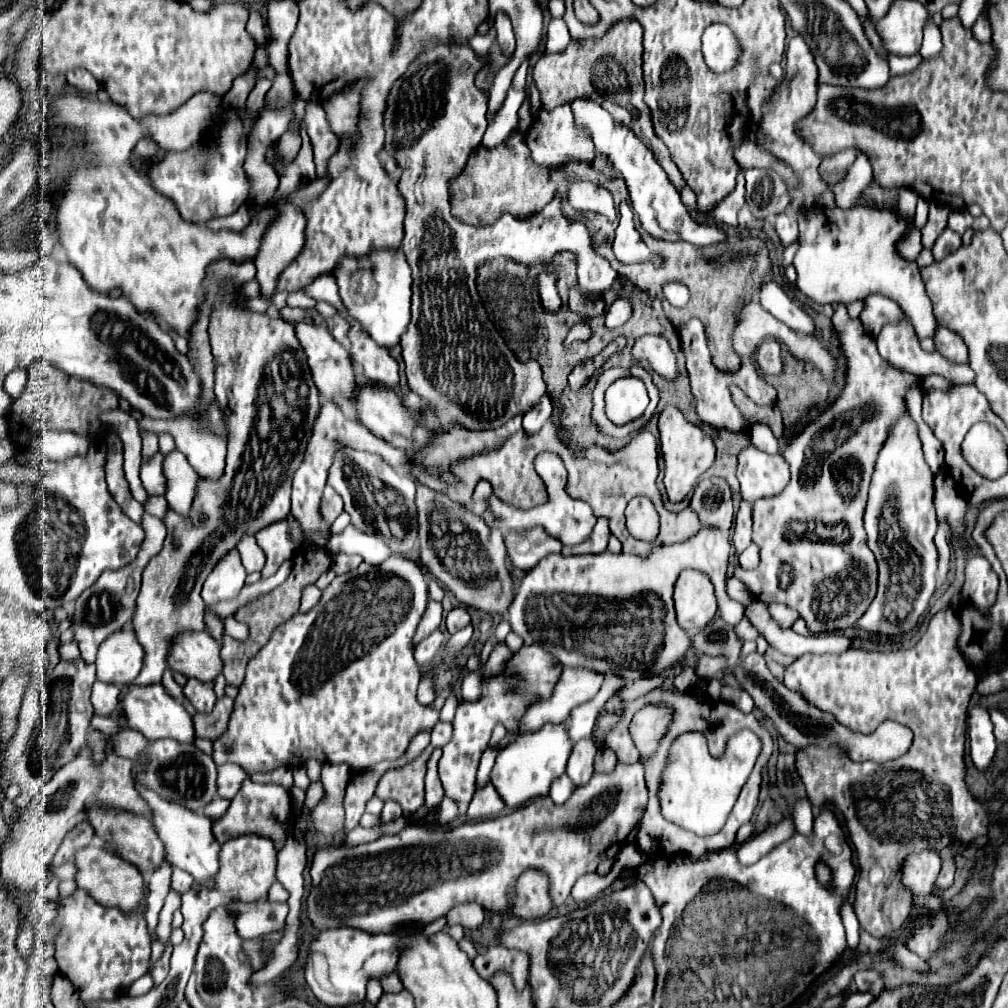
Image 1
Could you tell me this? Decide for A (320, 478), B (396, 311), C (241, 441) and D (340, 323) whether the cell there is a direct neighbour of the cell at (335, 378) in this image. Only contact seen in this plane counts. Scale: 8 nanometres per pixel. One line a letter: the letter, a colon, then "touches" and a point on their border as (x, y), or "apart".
A: touches (326, 396)
B: apart
C: touches (306, 358)
D: touches (331, 334)

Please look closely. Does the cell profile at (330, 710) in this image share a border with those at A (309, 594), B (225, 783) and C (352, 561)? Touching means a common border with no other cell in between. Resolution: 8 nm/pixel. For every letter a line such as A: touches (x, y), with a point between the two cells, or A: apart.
A: touches (313, 606)
B: touches (236, 764)
C: touches (347, 572)

